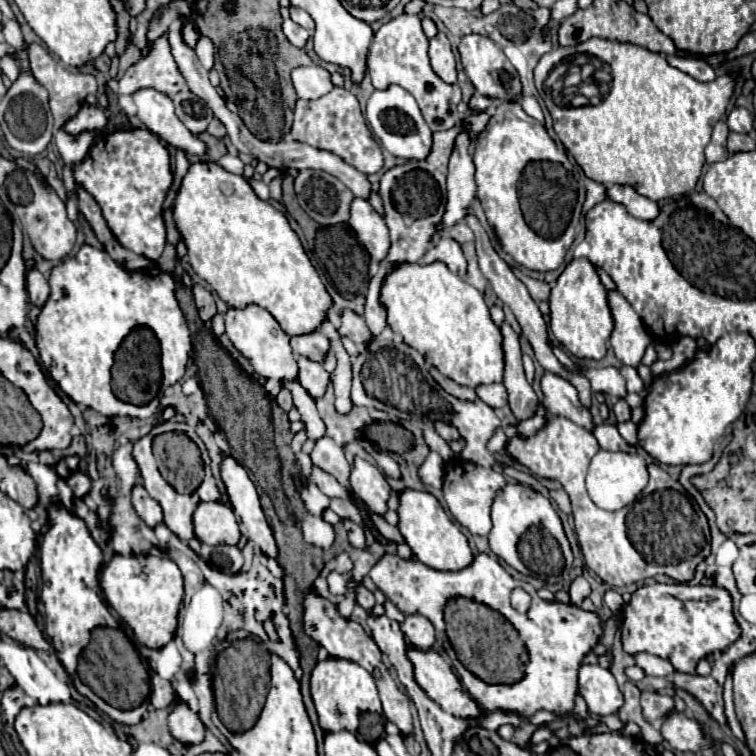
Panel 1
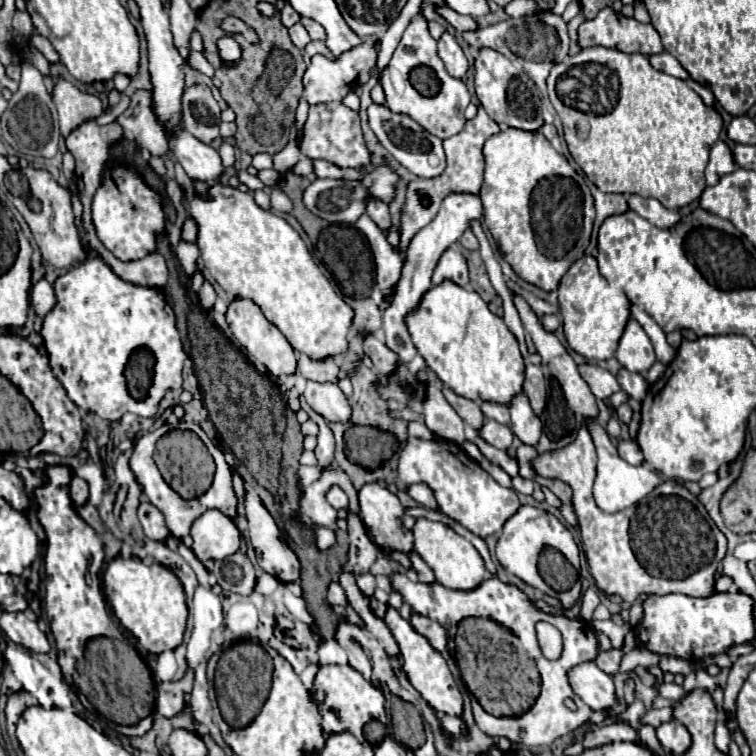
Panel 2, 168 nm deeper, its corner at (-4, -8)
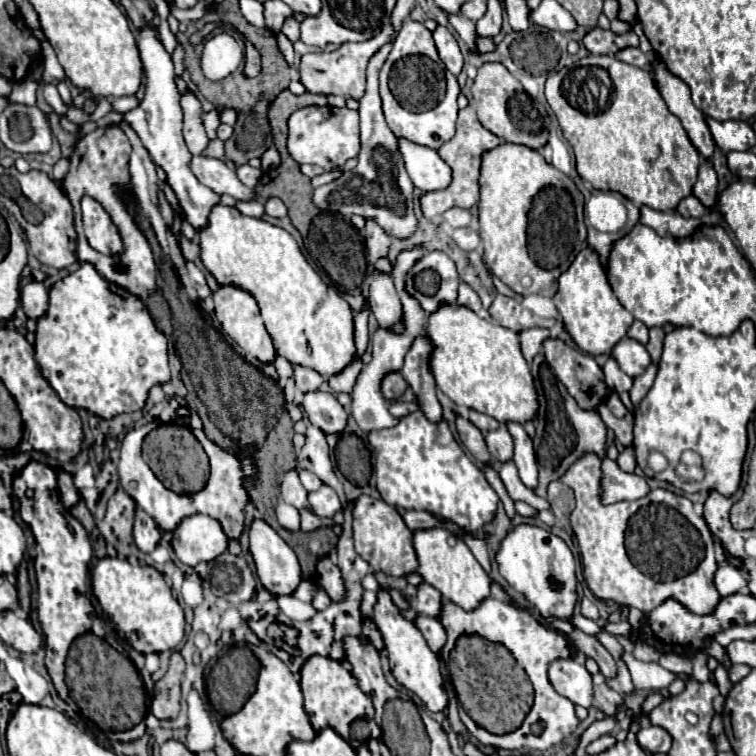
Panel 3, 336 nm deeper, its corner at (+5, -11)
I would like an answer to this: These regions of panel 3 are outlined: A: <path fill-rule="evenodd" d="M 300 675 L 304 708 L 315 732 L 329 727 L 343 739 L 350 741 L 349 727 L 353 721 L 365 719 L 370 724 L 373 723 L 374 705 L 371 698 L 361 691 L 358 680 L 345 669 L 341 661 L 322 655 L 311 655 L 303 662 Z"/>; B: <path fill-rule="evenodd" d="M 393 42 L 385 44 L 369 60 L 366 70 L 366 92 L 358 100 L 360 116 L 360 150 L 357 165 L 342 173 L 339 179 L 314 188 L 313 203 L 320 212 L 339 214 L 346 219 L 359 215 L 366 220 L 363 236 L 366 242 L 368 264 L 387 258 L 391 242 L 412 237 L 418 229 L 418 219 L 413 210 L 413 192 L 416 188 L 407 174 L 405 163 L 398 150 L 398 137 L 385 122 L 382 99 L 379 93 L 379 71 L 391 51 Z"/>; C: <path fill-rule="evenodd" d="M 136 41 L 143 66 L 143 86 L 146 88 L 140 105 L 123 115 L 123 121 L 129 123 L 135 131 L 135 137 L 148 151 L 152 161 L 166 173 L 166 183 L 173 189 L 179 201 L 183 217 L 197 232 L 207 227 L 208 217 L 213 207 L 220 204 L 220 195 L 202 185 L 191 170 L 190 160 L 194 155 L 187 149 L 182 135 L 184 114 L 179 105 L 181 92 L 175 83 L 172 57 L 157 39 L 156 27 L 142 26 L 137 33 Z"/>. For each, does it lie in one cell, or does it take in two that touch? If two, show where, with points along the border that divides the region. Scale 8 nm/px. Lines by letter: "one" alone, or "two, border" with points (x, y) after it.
A: one
B: two, border (365, 219), (370, 218), (394, 238)
C: one

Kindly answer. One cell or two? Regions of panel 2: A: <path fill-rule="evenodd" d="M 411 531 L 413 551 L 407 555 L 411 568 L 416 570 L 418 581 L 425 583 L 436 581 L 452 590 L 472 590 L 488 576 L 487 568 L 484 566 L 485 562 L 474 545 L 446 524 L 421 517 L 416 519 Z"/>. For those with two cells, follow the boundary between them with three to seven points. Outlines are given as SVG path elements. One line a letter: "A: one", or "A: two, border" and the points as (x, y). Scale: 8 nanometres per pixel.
A: two, border (413, 551), (430, 568), (435, 580)

